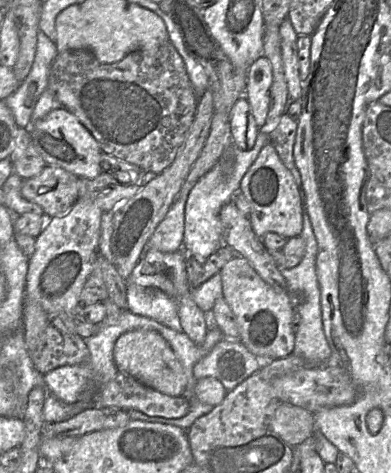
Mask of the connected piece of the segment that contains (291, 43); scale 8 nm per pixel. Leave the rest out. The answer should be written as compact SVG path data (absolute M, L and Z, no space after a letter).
M288 18L279 25L281 39L281 53L284 75L287 82L289 97L293 101L299 101L302 94L302 80L299 76L299 62L297 50L298 34L294 30Z

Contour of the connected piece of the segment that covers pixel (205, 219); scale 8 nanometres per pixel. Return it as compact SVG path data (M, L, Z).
M259 131L252 149L241 150L233 148L235 160L231 173L226 173L221 163L218 162L211 170L203 175L192 188L185 205L182 249L185 249L190 255L194 256L201 264L224 245L223 227L220 220L221 208L230 201L233 201L234 196L240 190L242 177L256 160L260 150L268 141L268 134Z

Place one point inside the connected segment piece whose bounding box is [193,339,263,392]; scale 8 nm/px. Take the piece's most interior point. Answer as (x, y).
(231, 363)

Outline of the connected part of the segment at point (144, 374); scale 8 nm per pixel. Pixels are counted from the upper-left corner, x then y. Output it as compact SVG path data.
M136 329L123 333L114 345L113 358L119 372L147 387L171 397L185 392L187 379L183 367L168 342L156 331Z

